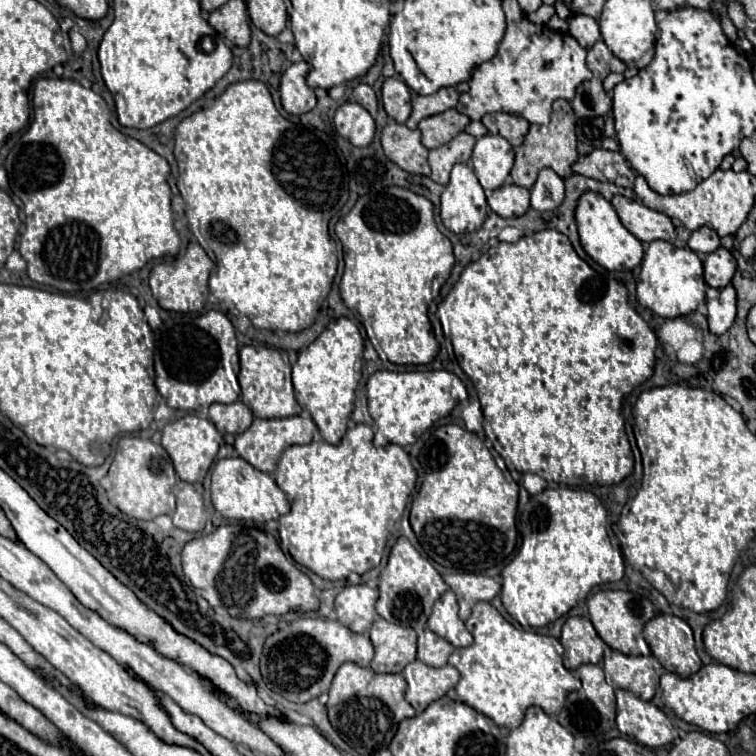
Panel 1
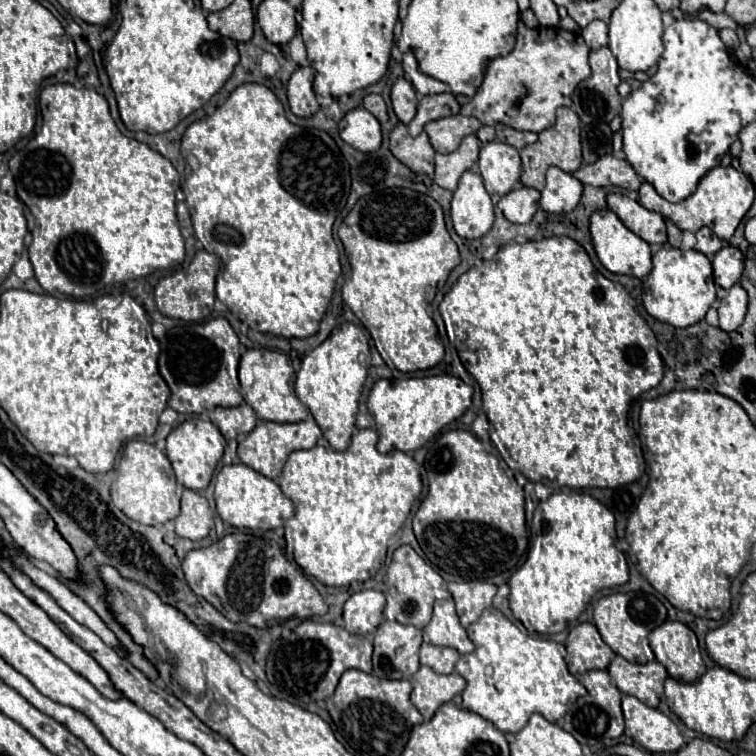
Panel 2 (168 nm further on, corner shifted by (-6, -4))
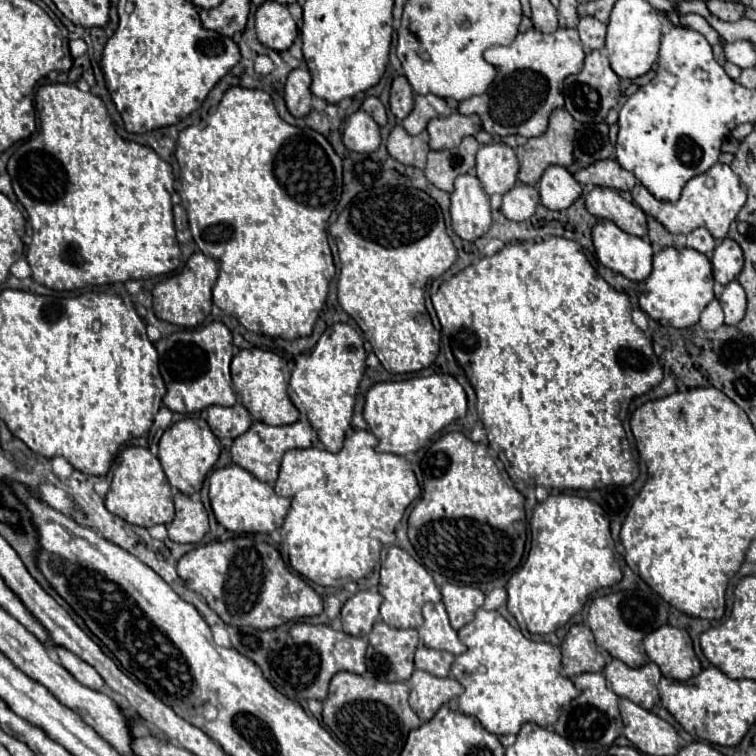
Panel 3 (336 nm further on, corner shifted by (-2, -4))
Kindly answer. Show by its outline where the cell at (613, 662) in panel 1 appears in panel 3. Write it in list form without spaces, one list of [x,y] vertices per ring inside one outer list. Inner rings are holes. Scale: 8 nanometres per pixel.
[[[613,659],[603,669],[603,675],[619,697],[631,699],[633,703],[639,703],[639,707],[647,711],[659,702],[657,685],[661,679],[661,671],[655,663],[647,663],[643,667],[633,669],[627,667],[623,661]]]

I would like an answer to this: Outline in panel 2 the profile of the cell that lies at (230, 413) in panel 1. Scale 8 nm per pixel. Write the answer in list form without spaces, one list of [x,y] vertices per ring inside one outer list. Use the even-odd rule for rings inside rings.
[[[243,403],[239,407],[231,407],[231,409],[217,407],[209,413],[209,417],[219,427],[219,431],[225,439],[245,437],[257,425],[257,415],[255,415],[255,411],[251,411],[251,407],[247,403]]]

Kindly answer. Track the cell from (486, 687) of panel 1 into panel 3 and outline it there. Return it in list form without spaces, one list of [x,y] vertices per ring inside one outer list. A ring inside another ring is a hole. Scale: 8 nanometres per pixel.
[[[506,600],[491,611],[481,605],[475,619],[459,629],[459,639],[467,645],[467,651],[457,655],[451,665],[451,675],[465,687],[459,697],[459,711],[477,717],[495,735],[519,733],[527,721],[551,727],[559,719],[561,707],[579,695],[575,685],[561,675],[560,648],[527,639],[509,613]]]

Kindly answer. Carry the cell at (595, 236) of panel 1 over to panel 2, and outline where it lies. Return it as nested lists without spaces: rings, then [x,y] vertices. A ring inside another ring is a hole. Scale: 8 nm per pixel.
[[[603,209],[603,211],[595,211],[595,215],[591,215],[591,237],[593,237],[593,245],[595,245],[599,261],[611,273],[621,273],[621,275],[631,275],[631,277],[641,279],[641,277],[649,275],[649,271],[653,269],[649,243],[643,241],[641,237],[637,237],[635,233],[631,233],[613,211]]]

